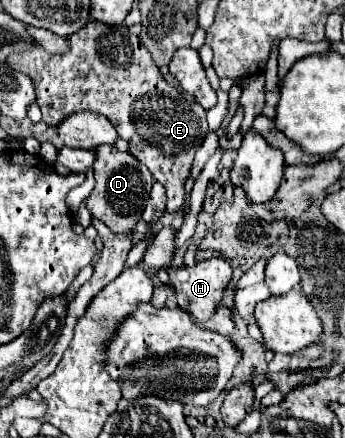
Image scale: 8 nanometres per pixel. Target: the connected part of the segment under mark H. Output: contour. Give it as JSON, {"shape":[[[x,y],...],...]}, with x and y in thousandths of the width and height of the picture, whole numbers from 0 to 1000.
{"shape":[[[609,589],[609,594],[580,594],[568,607],[545,612],[481,612],[493,644],[504,648],[504,667],[516,680],[516,703],[539,708],[545,717],[557,717],[568,731],[603,731],[620,712],[620,703],[638,694],[649,662],[667,648],[672,635],[672,612],[655,594],[643,589]]]}

